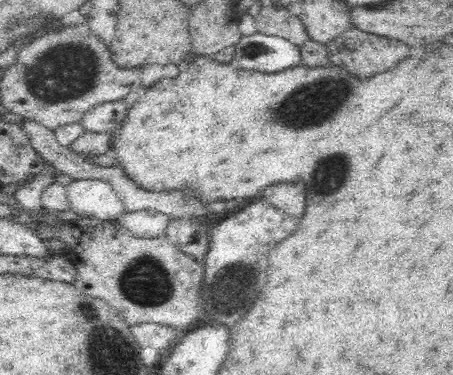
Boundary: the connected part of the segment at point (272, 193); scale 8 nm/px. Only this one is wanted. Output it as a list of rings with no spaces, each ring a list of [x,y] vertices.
[[[302,182],[276,184],[267,187],[262,195],[266,202],[280,208],[288,216],[302,216],[306,208],[306,186]]]

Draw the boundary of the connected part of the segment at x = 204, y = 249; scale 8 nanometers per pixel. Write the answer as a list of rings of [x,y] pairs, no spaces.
[[[174,219],[165,234],[168,240],[186,255],[204,261],[210,249],[210,226],[202,219]]]

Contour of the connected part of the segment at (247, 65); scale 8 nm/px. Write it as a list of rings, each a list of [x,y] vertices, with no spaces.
[[[256,31],[251,35],[242,35],[235,44],[235,58],[233,64],[245,71],[274,74],[301,64],[300,47],[276,35],[266,35]]]

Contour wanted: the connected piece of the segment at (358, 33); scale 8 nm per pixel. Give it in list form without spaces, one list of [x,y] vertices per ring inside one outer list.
[[[352,26],[341,32],[336,38],[329,40],[326,47],[328,47],[330,65],[344,67],[348,74],[366,78],[366,76],[372,76],[372,74],[378,74],[378,72],[384,72],[384,70],[390,70],[392,66],[396,66],[402,58],[406,58],[410,54],[411,46],[400,40],[373,35]]]

